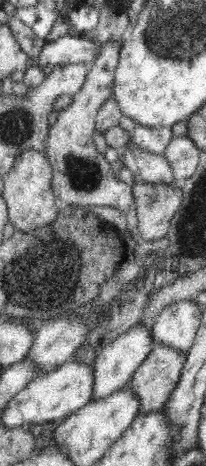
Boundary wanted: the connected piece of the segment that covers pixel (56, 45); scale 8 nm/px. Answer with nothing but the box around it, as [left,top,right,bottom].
[37,34,102,69]

